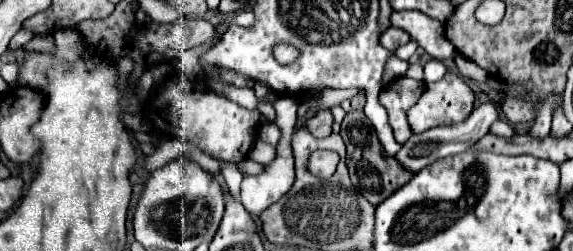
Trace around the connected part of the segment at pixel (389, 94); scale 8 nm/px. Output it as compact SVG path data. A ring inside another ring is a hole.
M402 76L386 84L380 92L380 104L388 110L388 122L394 130L394 138L398 144L404 144L412 136L406 114L418 102L424 88L426 88L424 82Z

